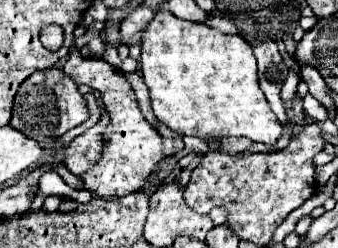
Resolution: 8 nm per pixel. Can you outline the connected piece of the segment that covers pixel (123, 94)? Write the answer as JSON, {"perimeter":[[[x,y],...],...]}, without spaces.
{"perimeter":[[[74,48],[62,70],[76,84],[96,88],[100,92],[100,96],[106,104],[108,116],[110,116],[110,124],[108,124],[106,132],[102,134],[102,144],[104,144],[102,156],[90,170],[86,170],[80,176],[80,180],[88,192],[102,196],[102,198],[128,196],[132,192],[138,192],[138,190],[142,190],[146,178],[150,176],[150,172],[162,158],[172,156],[184,148],[183,142],[173,142],[173,139],[160,136],[146,122],[146,118],[142,116],[142,112],[138,108],[136,94],[134,94],[130,82],[124,78],[124,72],[120,68],[108,64],[103,59],[84,59]]]}

